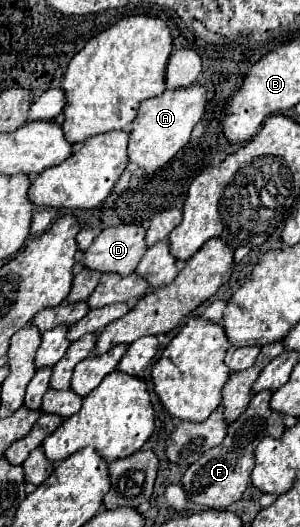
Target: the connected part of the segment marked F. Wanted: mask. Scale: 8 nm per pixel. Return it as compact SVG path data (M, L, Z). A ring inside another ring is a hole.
M262 391L252 397L248 409L228 425L228 433L224 441L206 451L196 463L192 463L184 475L182 475L182 489L188 497L188 501L208 507L208 509L226 509L238 499L242 499L246 487L250 485L250 471L254 467L254 449L262 441L264 435L272 437L282 437L284 425L282 425L282 415L270 409L270 391Z

